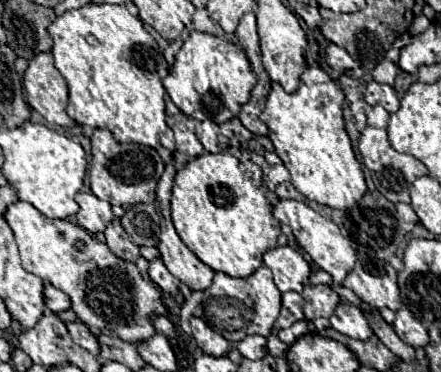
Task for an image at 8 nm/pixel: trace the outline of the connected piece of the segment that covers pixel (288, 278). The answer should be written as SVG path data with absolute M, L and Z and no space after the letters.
M290 245L274 247L264 253L264 265L272 271L274 283L280 291L296 291L302 293L302 289L308 283L310 267L304 261L304 257L292 249Z

